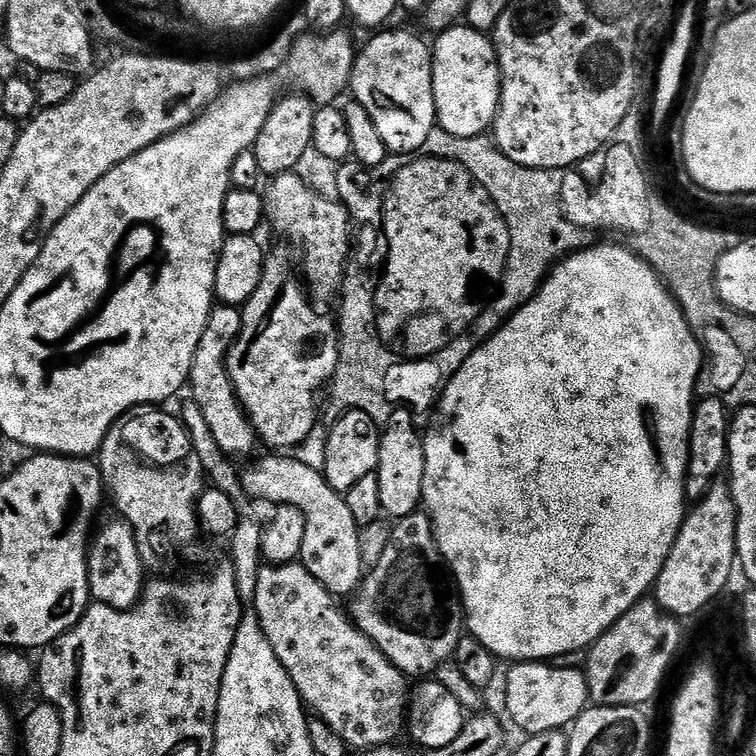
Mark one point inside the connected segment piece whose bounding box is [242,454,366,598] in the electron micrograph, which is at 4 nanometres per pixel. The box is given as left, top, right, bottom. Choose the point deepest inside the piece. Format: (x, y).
(330, 551)

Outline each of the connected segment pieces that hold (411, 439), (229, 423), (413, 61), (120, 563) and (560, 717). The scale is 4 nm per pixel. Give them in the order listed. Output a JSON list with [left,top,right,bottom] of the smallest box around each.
[[376,406,426,521],[188,303,258,458],[350,30,437,154],[88,518,146,608],[504,662,589,736]]

